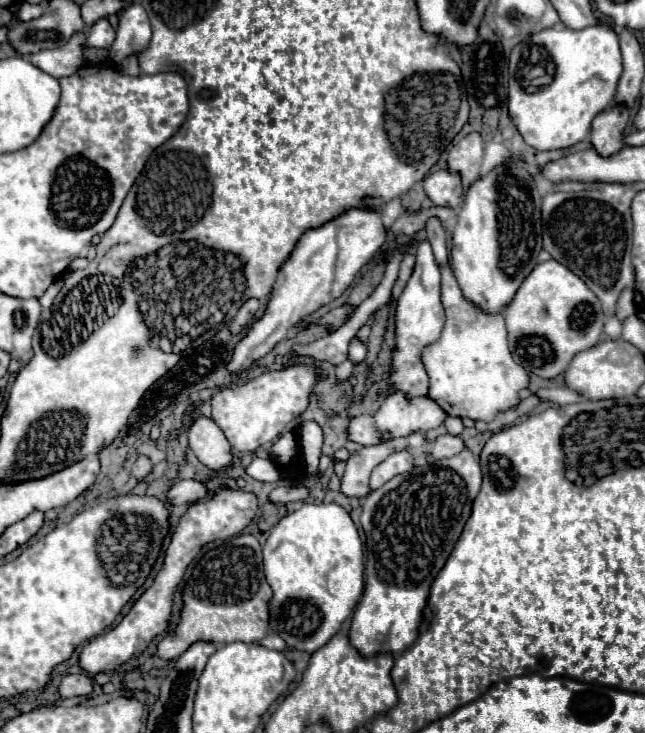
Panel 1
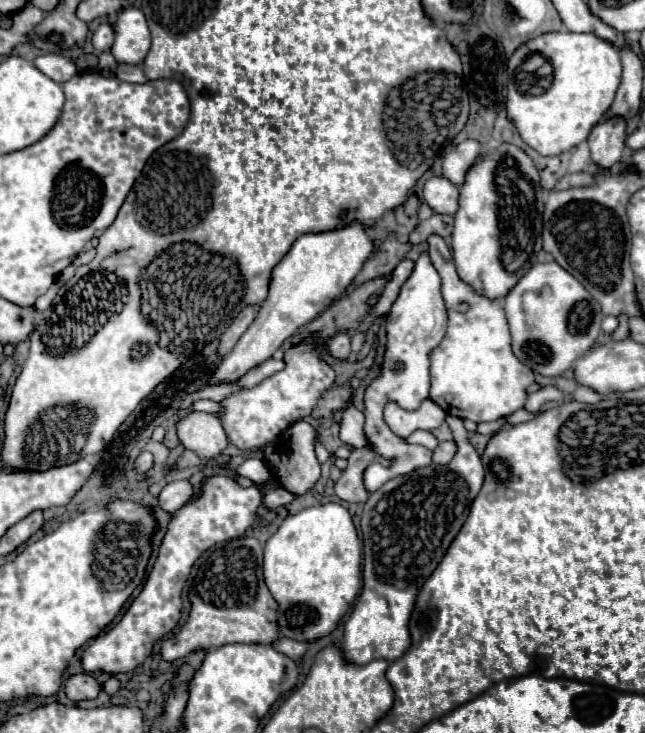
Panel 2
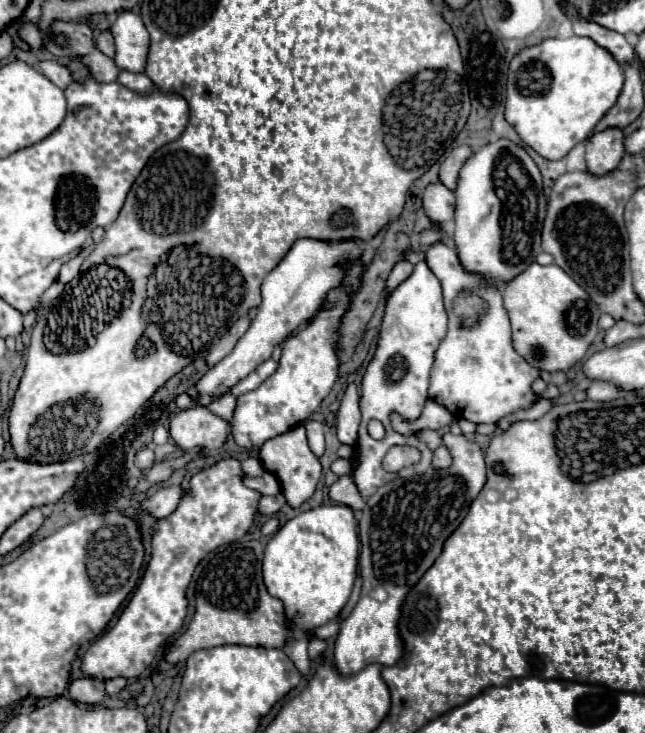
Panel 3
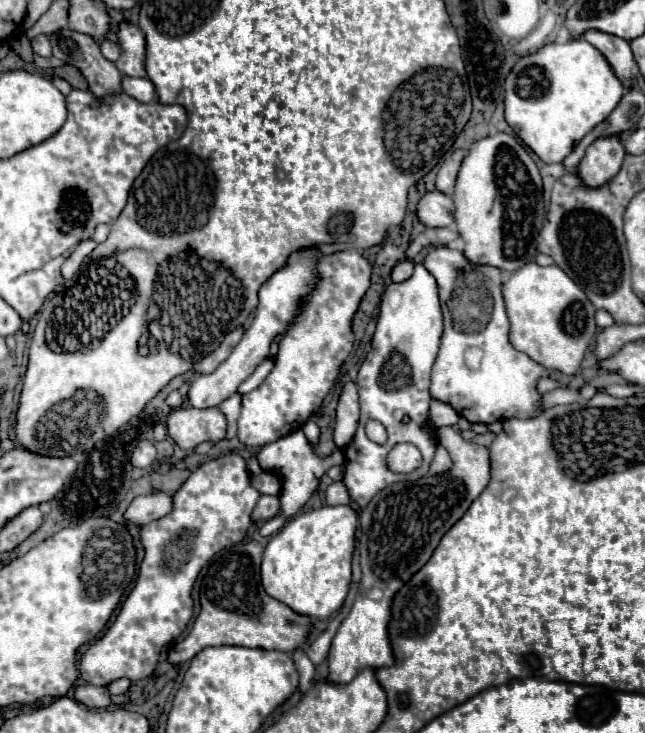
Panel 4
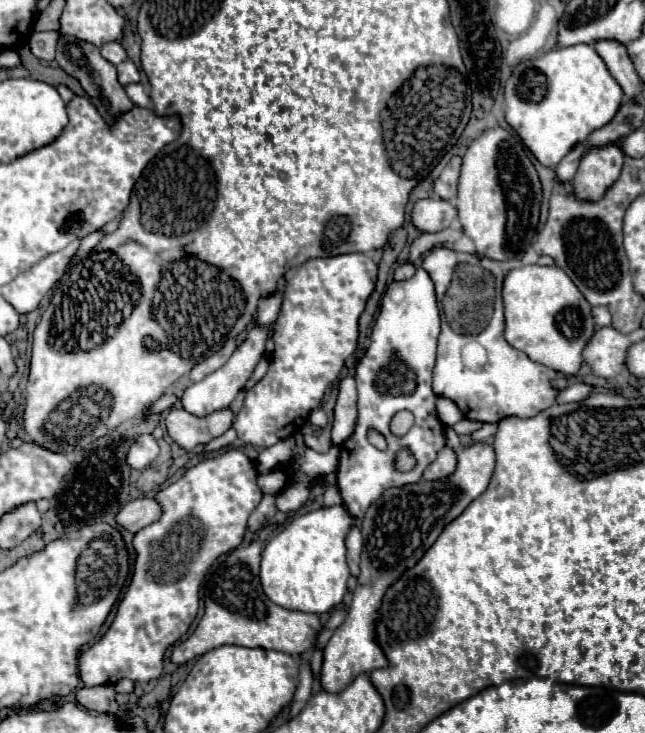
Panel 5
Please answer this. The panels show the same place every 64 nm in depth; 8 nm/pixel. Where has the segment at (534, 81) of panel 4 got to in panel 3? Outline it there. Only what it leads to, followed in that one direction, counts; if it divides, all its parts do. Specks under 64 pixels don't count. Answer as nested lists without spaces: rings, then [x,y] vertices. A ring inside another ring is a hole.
[[[570,36],[570,38],[546,38],[536,46],[528,46],[518,52],[508,68],[506,86],[506,122],[512,124],[518,136],[548,160],[560,160],[578,142],[588,138],[602,116],[612,108],[620,88],[624,84],[624,72],[618,60],[592,38]]]

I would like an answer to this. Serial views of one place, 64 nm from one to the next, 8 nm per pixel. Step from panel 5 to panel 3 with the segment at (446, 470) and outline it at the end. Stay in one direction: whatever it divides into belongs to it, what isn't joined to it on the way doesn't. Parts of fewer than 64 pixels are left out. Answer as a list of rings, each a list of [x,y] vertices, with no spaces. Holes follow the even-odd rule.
[[[442,444],[436,452],[434,452],[434,460],[432,460],[432,466],[434,468],[448,468],[452,464],[452,456],[448,452],[448,448]]]

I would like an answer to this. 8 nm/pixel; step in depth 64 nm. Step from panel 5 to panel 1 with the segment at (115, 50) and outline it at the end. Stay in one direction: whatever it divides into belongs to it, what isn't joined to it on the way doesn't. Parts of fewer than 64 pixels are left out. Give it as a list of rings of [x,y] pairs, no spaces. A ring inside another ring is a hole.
[[[102,18],[102,20],[98,20],[98,22],[90,28],[86,42],[88,42],[88,46],[92,46],[92,48],[110,48],[112,42],[114,42],[114,36],[116,36],[114,28],[110,26],[110,22],[108,22],[106,18]]]

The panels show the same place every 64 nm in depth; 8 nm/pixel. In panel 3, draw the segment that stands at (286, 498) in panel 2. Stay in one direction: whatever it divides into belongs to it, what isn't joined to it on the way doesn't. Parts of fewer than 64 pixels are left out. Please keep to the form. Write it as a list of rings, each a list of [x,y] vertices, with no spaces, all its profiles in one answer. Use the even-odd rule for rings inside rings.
[[[282,492],[280,494],[274,494],[274,496],[262,496],[258,510],[262,514],[276,514],[284,504],[286,504],[286,498],[284,498]]]

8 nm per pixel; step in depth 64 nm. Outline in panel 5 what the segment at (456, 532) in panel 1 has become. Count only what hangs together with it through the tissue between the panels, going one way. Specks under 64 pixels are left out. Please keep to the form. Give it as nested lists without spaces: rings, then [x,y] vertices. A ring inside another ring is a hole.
[[[446,426],[446,446],[456,452],[458,466],[444,480],[420,480],[418,484],[408,484],[400,488],[388,488],[362,518],[362,576],[358,576],[358,586],[354,590],[354,600],[342,626],[332,634],[324,648],[322,664],[322,688],[328,692],[342,692],[358,674],[386,668],[388,658],[376,642],[376,624],[380,620],[380,606],[386,590],[408,570],[414,568],[426,550],[436,542],[442,530],[458,518],[468,504],[478,498],[494,472],[494,448],[482,442],[472,446],[462,446],[458,434]],[[412,494],[412,500],[410,500]],[[412,502],[412,508],[410,508]]]

